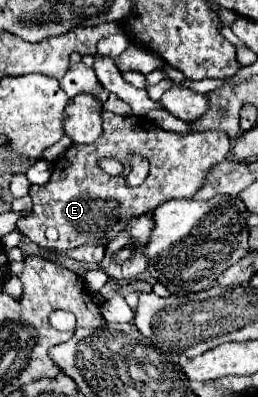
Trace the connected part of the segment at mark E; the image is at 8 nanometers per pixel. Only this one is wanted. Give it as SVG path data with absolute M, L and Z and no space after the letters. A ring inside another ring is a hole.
M103 110L101 116L101 138L87 146L73 144L63 158L53 162L51 180L43 186L31 186L29 190L33 214L19 220L17 230L41 248L65 252L81 244L107 244L123 230L127 218L147 214L171 198L195 196L203 188L209 170L231 156L231 142L225 132L179 134L167 132L139 116L117 116L107 110ZM129 152L143 154L151 164L147 180L137 188L129 188L123 184L123 178L109 176L97 168L97 162L103 158L127 162L125 154Z

